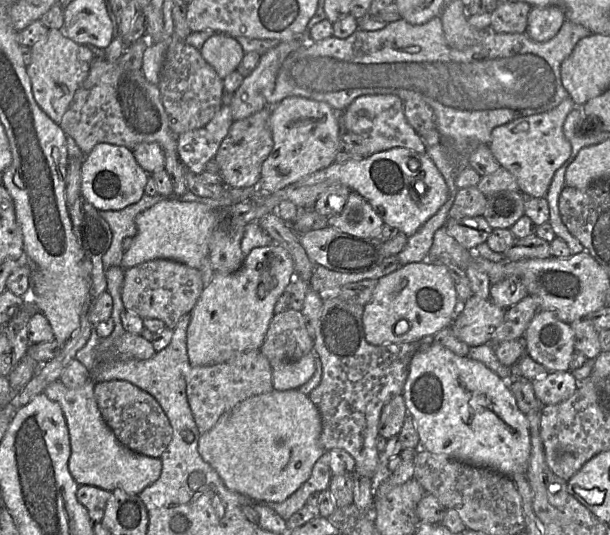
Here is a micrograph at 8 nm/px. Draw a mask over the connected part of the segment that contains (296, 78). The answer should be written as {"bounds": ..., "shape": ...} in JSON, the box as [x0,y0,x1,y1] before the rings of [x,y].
{"bounds":[267,16,592,266],"shape":[[[437,16],[424,24],[413,25],[400,19],[377,31],[357,30],[346,39],[329,37],[311,41],[290,53],[282,63],[276,77],[275,88],[267,98],[267,105],[274,106],[282,100],[298,96],[329,104],[335,111],[344,111],[355,99],[366,95],[395,95],[403,102],[422,100],[433,110],[441,143],[426,148],[428,155],[448,187],[448,199],[412,236],[408,237],[403,250],[396,256],[401,266],[424,262],[433,243],[437,229],[449,218],[457,193],[456,176],[468,166],[470,153],[479,144],[489,144],[492,131],[501,125],[522,117],[548,112],[570,97],[561,81],[561,64],[571,54],[576,44],[592,33],[586,27],[565,20],[559,32],[547,42],[536,42],[525,33],[495,33],[490,31],[481,43],[465,50],[448,46]]]}

